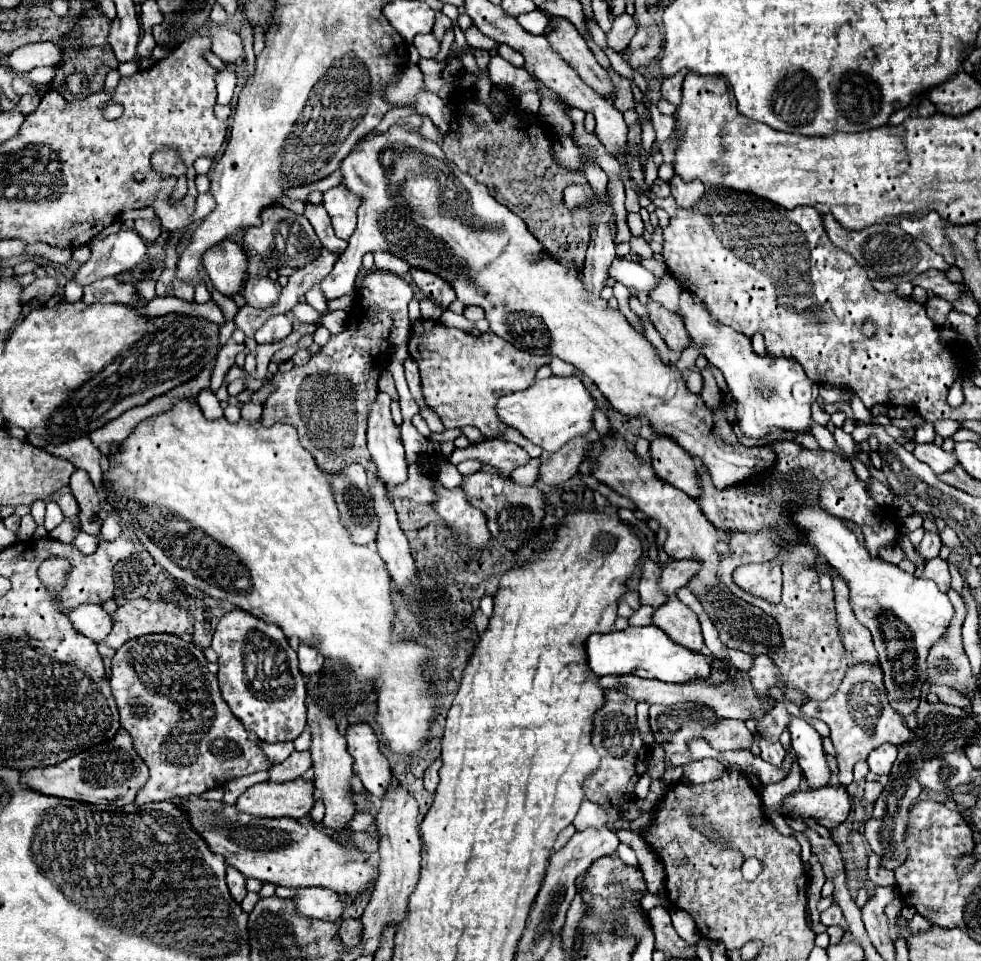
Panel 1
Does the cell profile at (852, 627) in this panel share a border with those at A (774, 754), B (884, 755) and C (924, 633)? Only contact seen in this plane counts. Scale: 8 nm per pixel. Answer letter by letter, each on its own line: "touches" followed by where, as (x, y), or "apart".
A: apart
B: apart
C: touches (853, 609)

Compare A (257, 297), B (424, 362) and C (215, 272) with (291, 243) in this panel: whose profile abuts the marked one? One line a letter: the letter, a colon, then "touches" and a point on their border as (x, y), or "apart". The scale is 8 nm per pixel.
A: touches (257, 274)
B: apart
C: touches (246, 257)

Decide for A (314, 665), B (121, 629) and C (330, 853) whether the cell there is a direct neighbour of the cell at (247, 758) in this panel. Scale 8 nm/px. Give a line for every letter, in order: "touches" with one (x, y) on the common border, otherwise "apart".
A: apart
B: touches (150, 633)
C: touches (187, 796)

